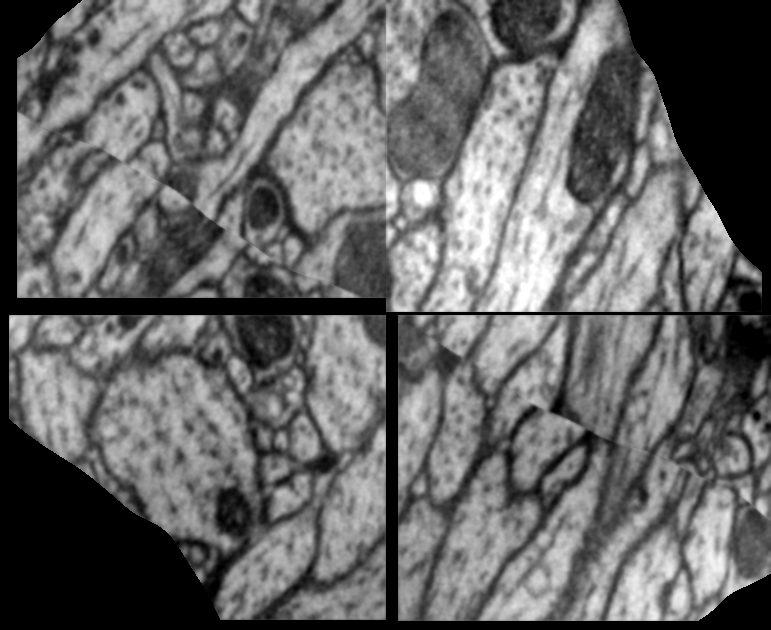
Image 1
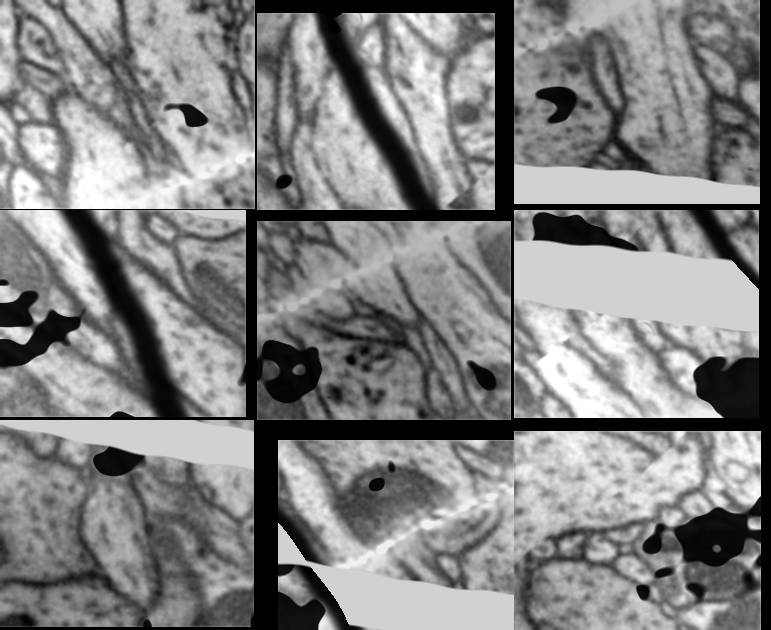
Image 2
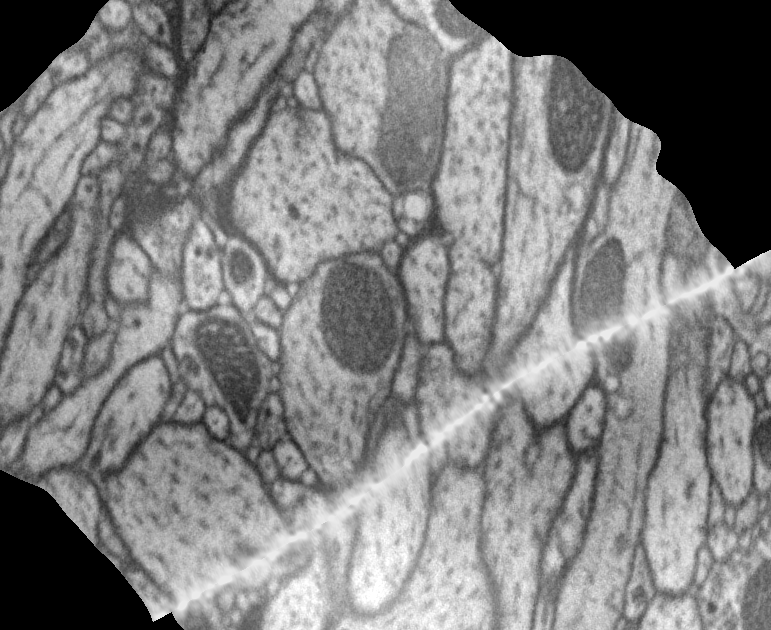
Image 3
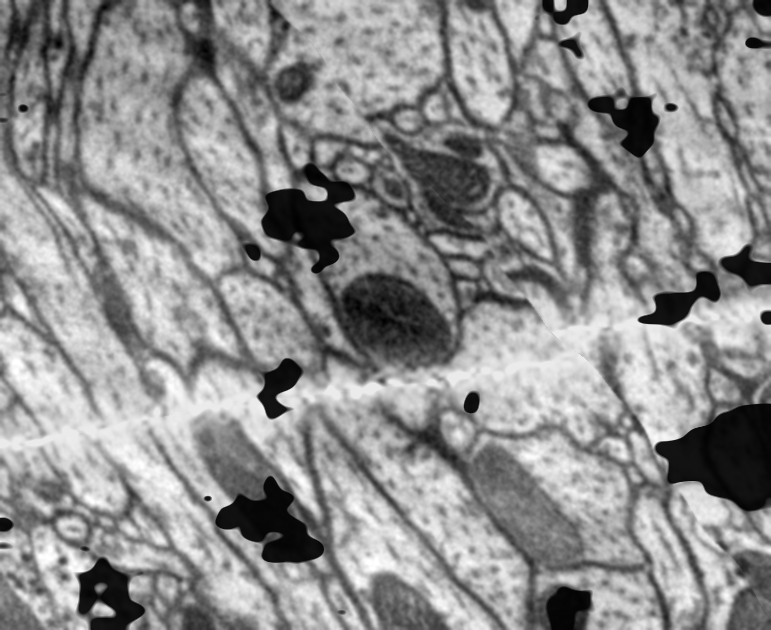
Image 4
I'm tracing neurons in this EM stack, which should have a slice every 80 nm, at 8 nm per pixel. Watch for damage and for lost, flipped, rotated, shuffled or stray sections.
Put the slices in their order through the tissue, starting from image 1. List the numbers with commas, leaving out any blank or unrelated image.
1, 3, 4, 2

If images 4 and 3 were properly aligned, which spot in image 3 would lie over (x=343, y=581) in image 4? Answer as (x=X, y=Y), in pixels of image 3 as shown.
(x=596, y=182)

